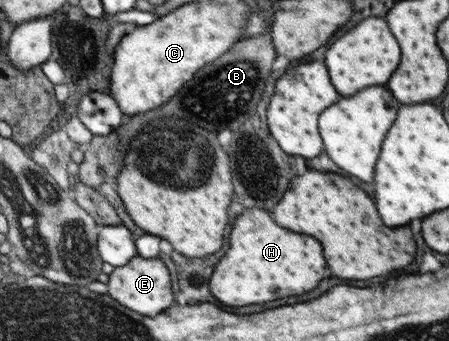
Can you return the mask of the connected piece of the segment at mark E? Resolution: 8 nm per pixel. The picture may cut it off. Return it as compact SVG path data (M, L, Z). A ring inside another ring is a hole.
M137 257L137 261L129 261L129 265L115 269L109 277L109 291L107 293L111 297L117 297L117 301L121 301L121 305L129 305L129 309L133 309L141 315L147 315L147 317L159 315L161 311L165 311L173 303L169 271L165 267L165 263L159 259Z

